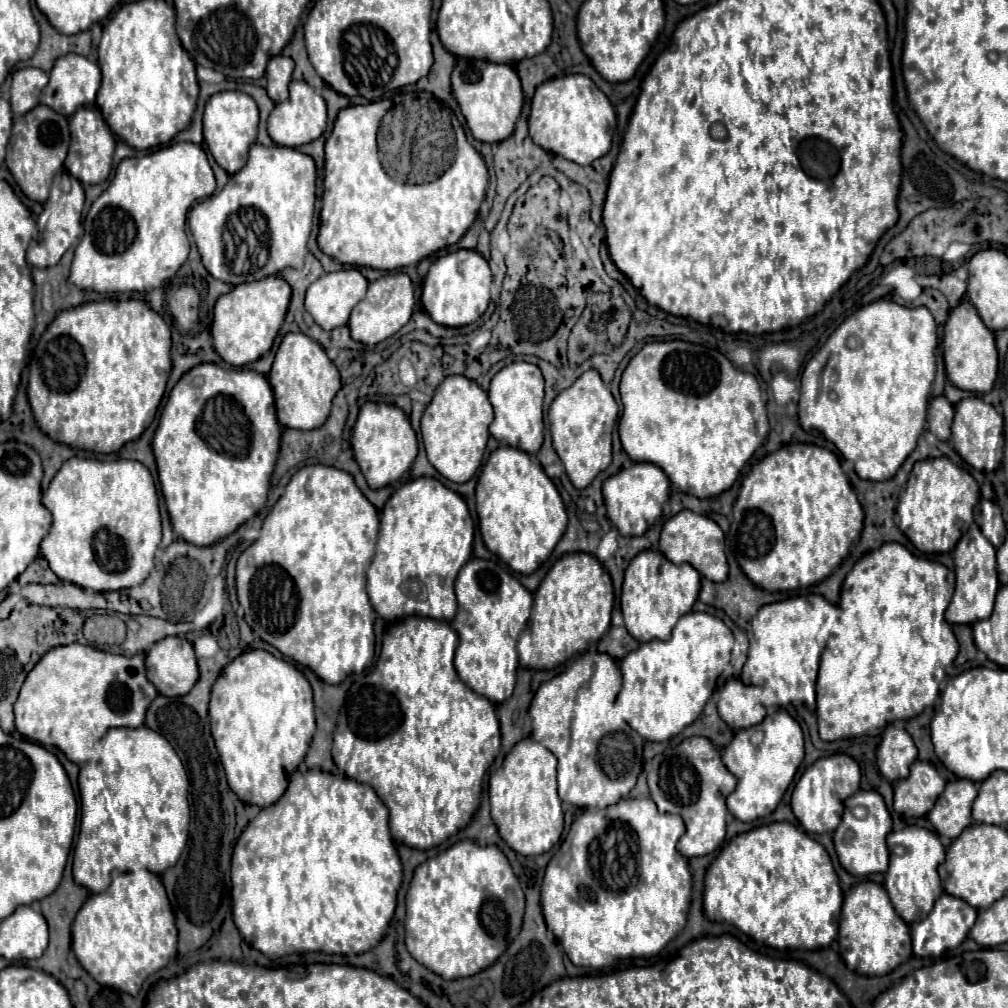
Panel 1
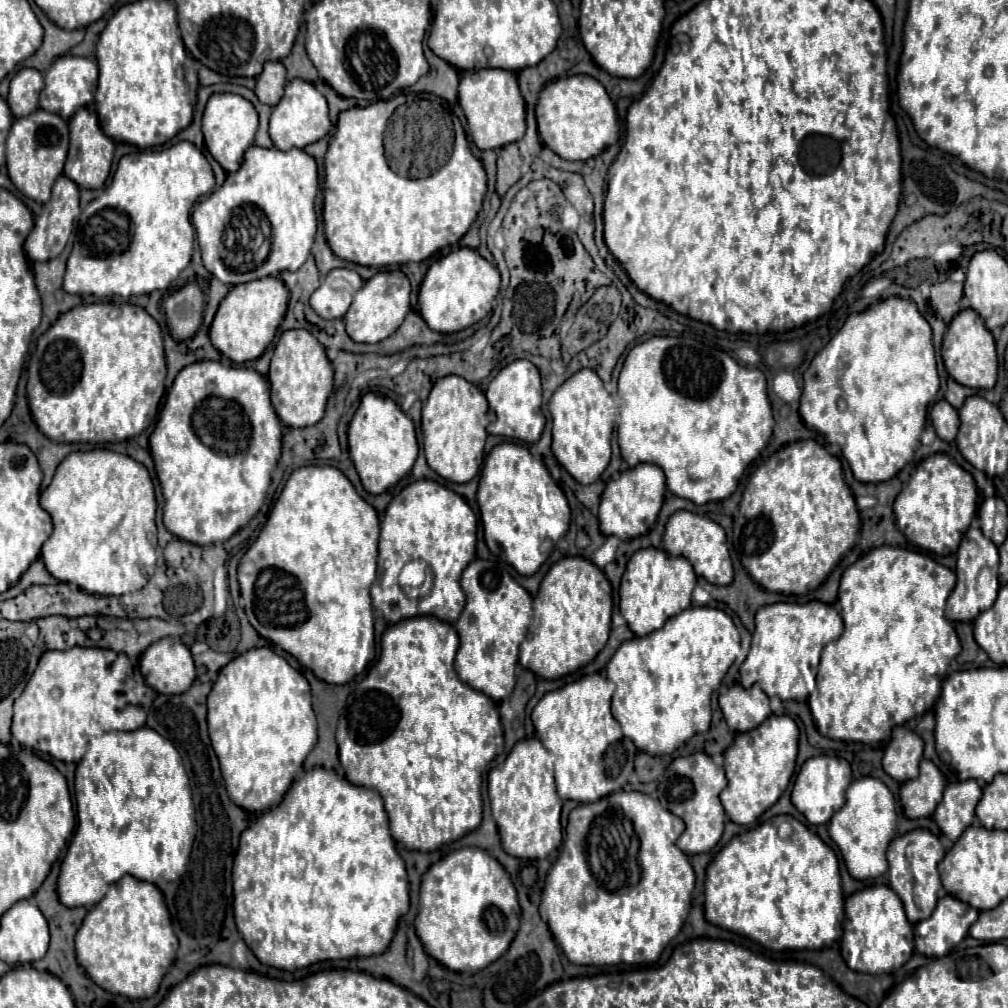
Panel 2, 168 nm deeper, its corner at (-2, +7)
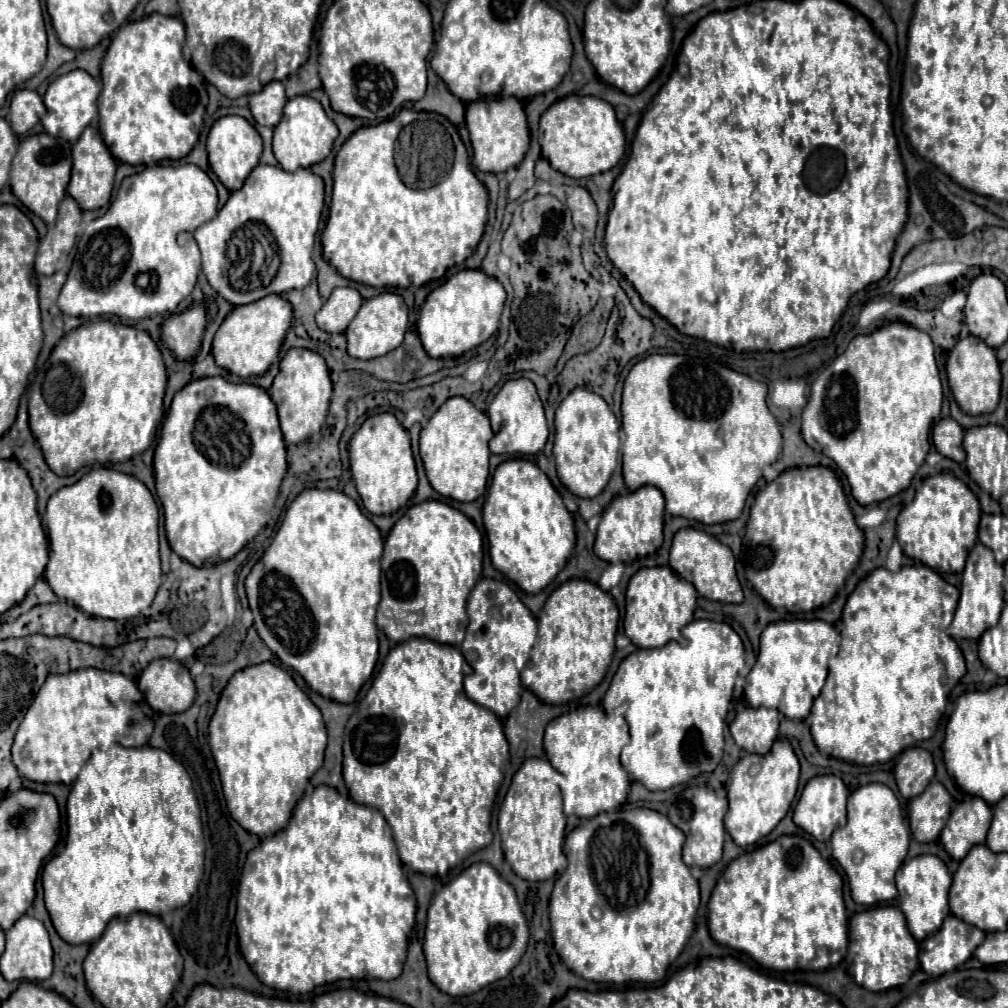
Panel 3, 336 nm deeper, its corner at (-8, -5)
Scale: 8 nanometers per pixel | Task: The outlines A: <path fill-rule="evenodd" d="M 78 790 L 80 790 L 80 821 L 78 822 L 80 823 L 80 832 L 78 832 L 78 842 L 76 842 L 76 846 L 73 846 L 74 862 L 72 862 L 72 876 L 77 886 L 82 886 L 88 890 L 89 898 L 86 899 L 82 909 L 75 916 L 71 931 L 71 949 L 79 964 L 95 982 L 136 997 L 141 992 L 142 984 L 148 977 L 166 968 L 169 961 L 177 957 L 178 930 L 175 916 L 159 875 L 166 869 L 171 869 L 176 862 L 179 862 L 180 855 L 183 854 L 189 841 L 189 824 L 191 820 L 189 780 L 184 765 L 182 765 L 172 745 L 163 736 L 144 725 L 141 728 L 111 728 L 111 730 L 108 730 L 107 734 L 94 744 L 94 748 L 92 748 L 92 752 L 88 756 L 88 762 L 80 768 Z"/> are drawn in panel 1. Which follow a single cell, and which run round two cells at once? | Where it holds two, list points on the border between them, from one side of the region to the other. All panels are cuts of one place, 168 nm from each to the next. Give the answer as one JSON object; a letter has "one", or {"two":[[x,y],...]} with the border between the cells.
{"A":{"two":[[158,876],[144,868],[128,873],[116,872],[102,891],[89,895]]}}

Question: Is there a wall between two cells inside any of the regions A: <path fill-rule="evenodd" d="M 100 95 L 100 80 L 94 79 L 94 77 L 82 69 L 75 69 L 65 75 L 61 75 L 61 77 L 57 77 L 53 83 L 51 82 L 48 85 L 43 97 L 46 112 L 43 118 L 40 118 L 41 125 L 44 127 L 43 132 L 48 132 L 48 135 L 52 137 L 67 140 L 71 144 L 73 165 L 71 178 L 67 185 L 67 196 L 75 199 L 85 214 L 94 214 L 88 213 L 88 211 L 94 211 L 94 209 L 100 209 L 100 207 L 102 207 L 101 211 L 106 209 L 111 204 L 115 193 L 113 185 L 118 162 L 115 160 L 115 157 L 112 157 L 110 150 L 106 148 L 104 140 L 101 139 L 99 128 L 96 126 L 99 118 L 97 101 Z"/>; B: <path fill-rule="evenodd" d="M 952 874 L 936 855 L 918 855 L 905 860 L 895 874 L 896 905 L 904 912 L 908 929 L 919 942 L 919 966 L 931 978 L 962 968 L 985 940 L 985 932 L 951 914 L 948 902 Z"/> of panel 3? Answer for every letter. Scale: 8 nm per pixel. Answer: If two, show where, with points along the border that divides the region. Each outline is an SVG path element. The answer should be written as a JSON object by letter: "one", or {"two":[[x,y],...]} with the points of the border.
{"A":{"two":[[95,125],[89,124],[71,144]]},"B":{"two":[[950,914],[943,919],[940,927],[933,935],[918,941]]}}

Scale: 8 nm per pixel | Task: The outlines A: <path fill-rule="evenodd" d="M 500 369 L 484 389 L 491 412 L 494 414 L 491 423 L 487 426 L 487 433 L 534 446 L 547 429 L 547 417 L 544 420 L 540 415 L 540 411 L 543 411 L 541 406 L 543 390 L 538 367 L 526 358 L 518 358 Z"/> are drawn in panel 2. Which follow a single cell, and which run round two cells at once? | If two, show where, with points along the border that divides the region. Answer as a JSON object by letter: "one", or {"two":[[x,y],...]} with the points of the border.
{"A":"one"}

